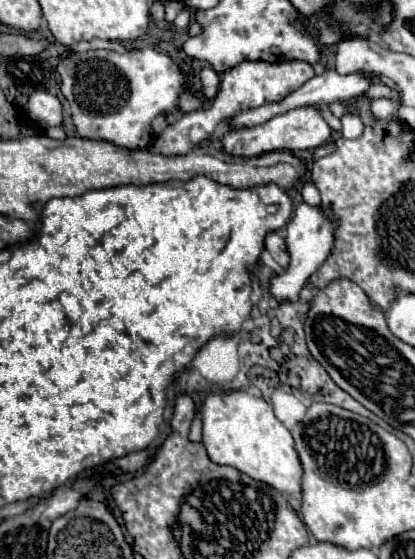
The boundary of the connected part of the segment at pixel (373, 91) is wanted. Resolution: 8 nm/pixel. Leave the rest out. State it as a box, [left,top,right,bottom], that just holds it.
[365,84,399,98]

